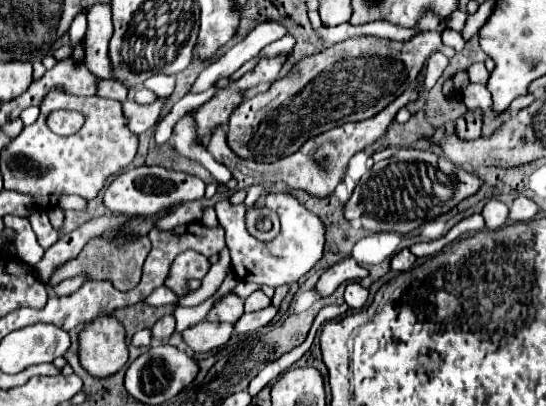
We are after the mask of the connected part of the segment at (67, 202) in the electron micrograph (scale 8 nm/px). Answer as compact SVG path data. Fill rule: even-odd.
M61 195L59 197L59 207L63 207L63 209L83 209L85 199L81 199L77 195Z

